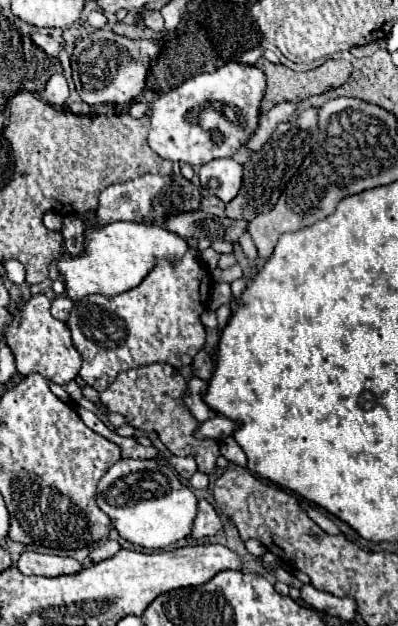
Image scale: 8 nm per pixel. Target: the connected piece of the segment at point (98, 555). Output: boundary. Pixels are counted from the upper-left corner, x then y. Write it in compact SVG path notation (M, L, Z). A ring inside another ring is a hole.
M104 541L104 543L100 543L100 545L90 553L90 561L94 561L94 563L104 561L104 559L112 557L112 555L118 553L118 551L120 551L120 545L118 545L116 541Z

